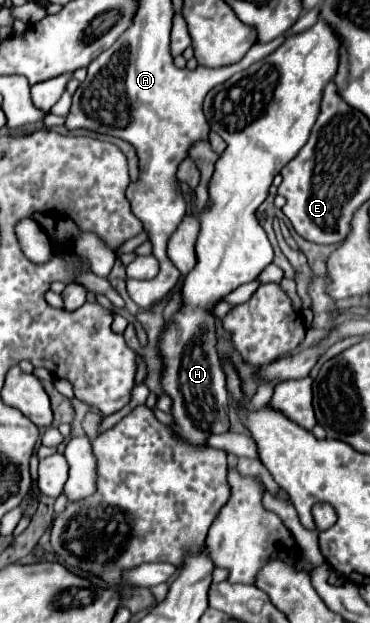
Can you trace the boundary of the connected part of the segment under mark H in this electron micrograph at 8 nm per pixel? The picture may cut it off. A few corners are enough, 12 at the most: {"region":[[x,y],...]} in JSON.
{"region":[[328,21],[204,99],[228,143],[162,385],[190,443],[224,433],[208,311],[274,253],[256,209],[306,145],[340,41]]}

